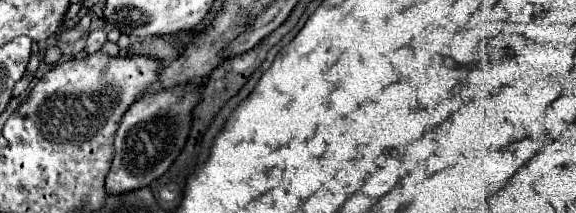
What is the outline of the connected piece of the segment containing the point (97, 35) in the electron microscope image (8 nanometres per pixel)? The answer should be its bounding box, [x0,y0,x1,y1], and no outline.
[85,30,107,54]

